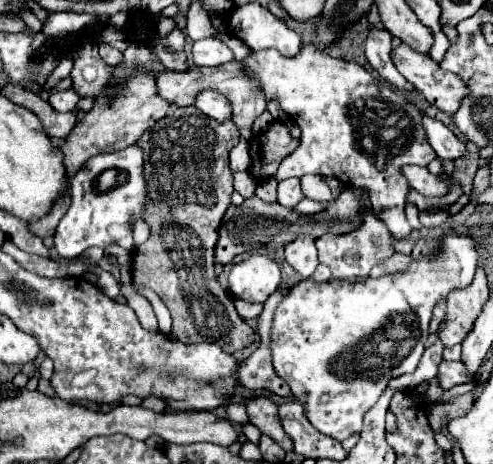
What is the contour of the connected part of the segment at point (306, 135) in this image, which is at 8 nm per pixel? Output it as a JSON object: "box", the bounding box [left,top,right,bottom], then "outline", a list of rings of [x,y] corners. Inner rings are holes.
{"box":[243,45,437,237],"outline":[[[317,45],[301,47],[301,53],[297,57],[281,57],[281,53],[273,49],[263,49],[257,53],[253,51],[251,57],[243,61],[243,65],[247,69],[247,75],[261,83],[267,101],[277,99],[281,109],[291,115],[301,127],[301,145],[287,157],[285,163],[281,163],[277,171],[277,181],[289,177],[303,177],[307,173],[321,173],[325,177],[335,177],[343,181],[345,187],[363,187],[369,191],[375,211],[381,213],[379,217],[385,217],[387,229],[395,237],[407,237],[411,225],[405,219],[403,205],[411,185],[401,169],[405,165],[427,167],[437,157],[427,143],[427,135],[421,123],[423,113],[411,101],[411,97],[397,93],[397,89],[393,89],[389,83],[381,83],[363,65],[355,61],[333,59]]]}

